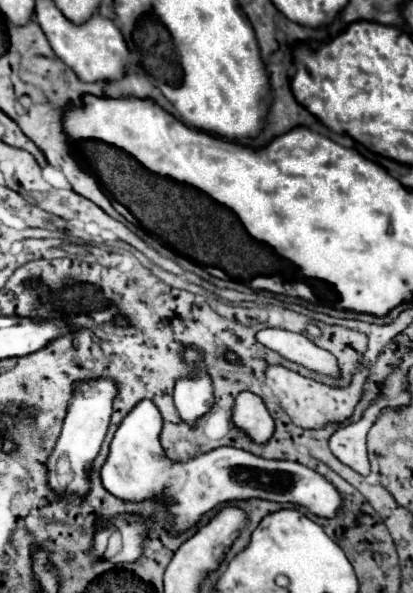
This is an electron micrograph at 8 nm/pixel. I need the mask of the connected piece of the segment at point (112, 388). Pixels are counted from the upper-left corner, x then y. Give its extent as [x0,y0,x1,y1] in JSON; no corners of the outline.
[48,377,118,493]

